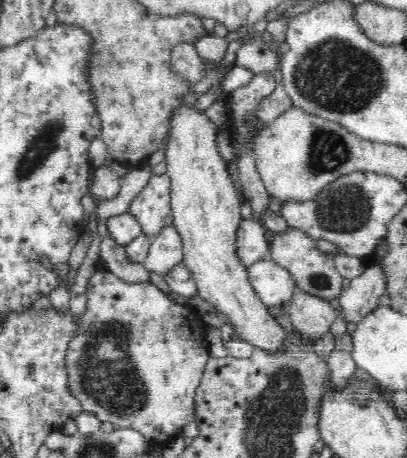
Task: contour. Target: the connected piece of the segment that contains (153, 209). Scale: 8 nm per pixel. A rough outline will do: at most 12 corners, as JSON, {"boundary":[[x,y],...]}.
{"boundary":[[152,175],[128,203],[144,237],[172,225],[170,178]]}

